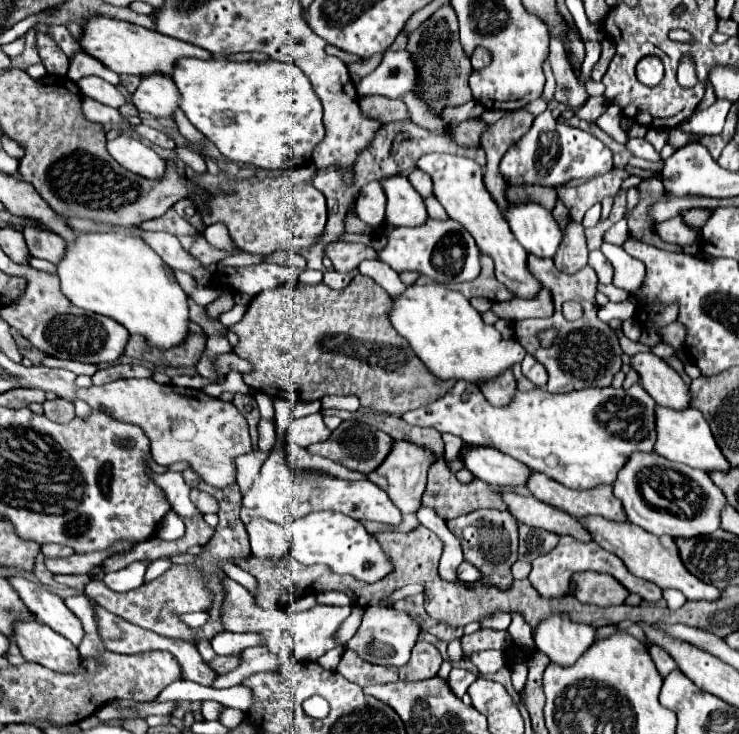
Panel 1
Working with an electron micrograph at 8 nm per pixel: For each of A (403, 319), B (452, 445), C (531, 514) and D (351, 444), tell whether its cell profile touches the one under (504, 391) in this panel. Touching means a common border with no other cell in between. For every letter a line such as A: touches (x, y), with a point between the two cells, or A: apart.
A: touches (496, 378)
B: apart
C: apart
D: apart

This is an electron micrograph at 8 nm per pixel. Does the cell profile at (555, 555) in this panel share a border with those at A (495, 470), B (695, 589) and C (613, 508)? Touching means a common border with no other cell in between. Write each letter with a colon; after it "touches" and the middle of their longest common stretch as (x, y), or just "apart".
A: apart
B: touches (626, 566)
C: apart

